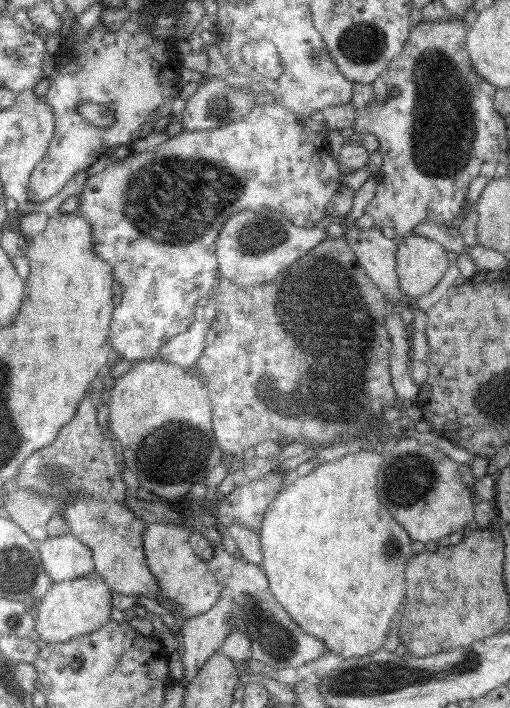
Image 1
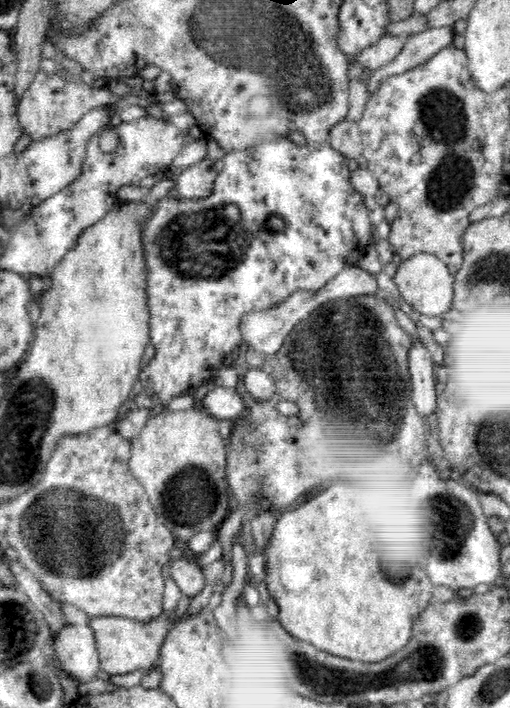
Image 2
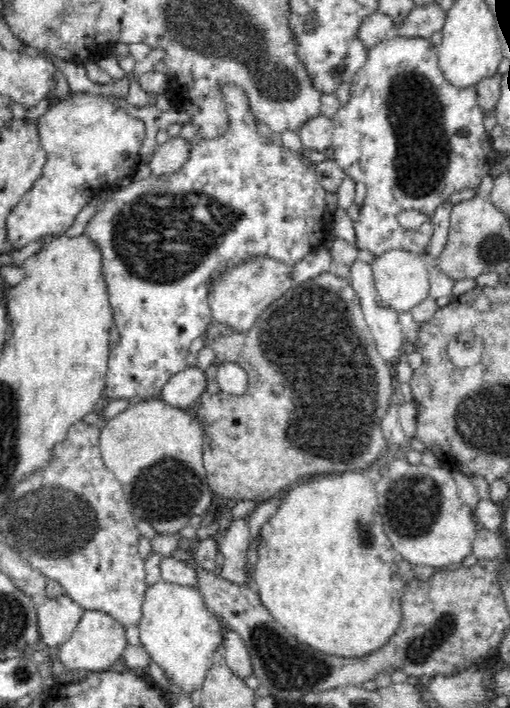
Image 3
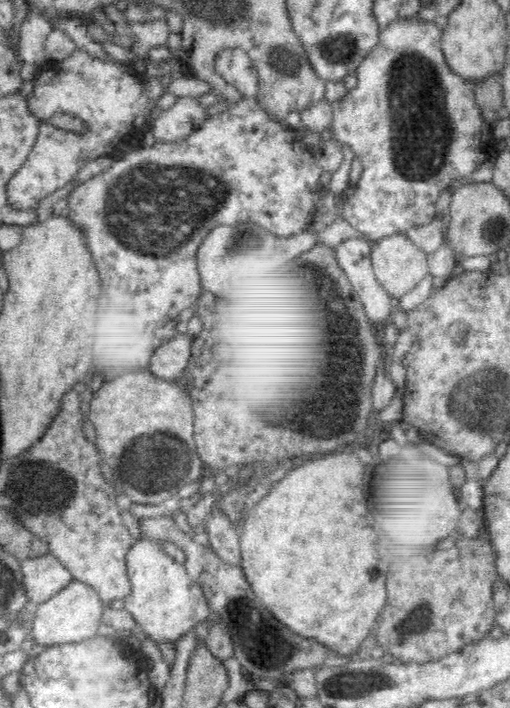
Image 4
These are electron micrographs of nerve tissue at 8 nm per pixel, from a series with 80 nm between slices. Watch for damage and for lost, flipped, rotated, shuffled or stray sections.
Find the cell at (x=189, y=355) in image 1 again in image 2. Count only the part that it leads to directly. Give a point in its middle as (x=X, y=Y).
(x=223, y=403)

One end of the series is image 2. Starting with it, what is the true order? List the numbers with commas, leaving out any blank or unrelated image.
2, 3, 4, 1

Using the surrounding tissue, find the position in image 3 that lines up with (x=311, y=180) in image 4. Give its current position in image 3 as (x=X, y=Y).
(x=310, y=204)

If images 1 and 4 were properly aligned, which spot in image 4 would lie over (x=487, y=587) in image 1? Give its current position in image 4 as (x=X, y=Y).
(x=471, y=590)

